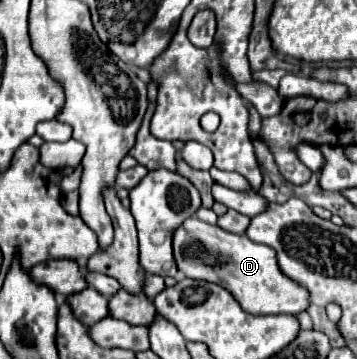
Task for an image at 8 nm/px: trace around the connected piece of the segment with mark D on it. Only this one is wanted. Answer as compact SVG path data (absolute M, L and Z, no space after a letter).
M198 218L184 220L174 230L174 258L180 272L188 278L200 278L206 282L222 284L234 294L242 310L250 314L298 314L310 306L306 290L290 282L276 262L276 252L270 246L256 244L246 236L226 232L214 224L202 222Z

